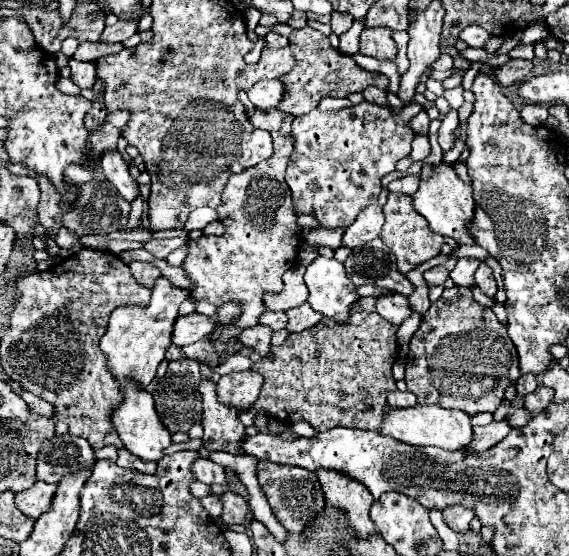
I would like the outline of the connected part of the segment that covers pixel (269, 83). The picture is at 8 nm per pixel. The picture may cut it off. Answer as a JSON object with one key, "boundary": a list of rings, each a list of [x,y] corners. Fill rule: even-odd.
{"boundary":[[[260,80],[248,90],[248,98],[256,108],[278,106],[284,96],[284,84],[280,80]]]}

